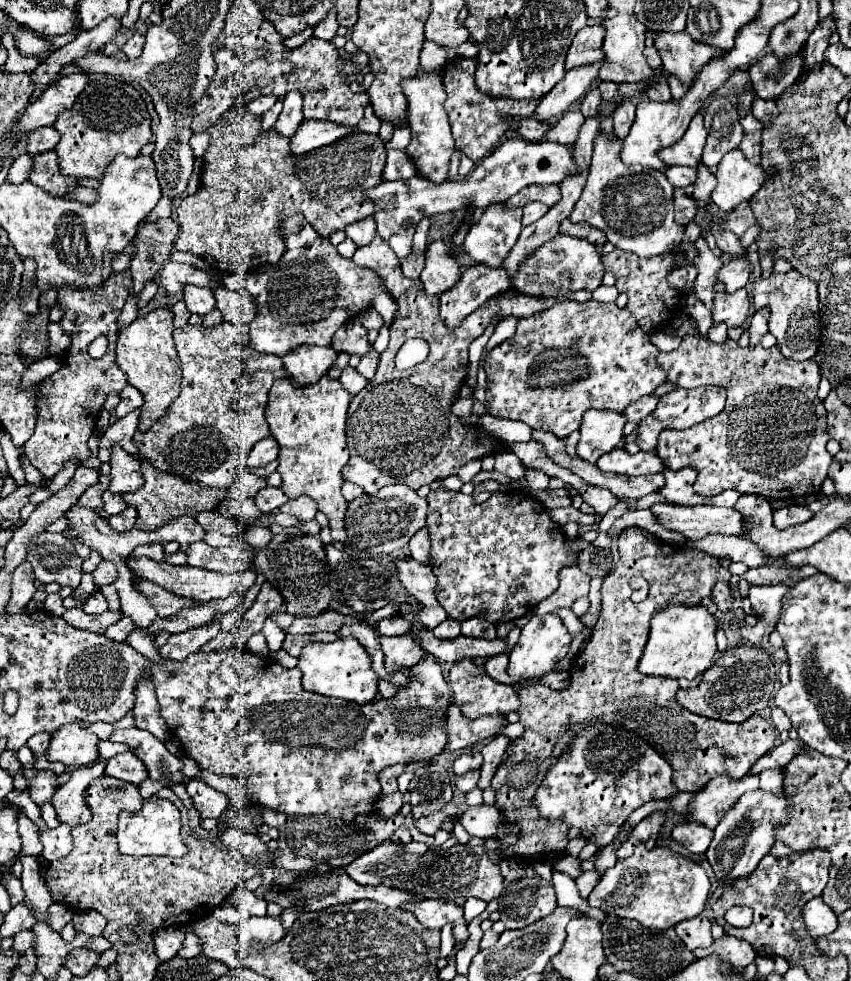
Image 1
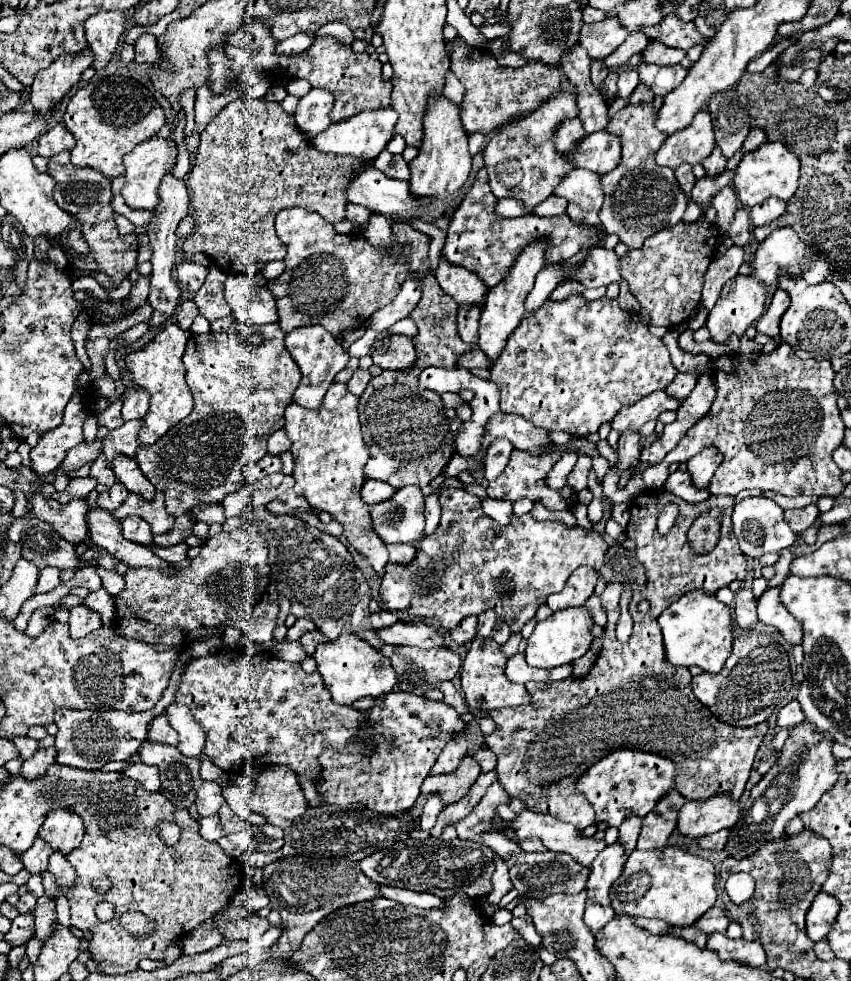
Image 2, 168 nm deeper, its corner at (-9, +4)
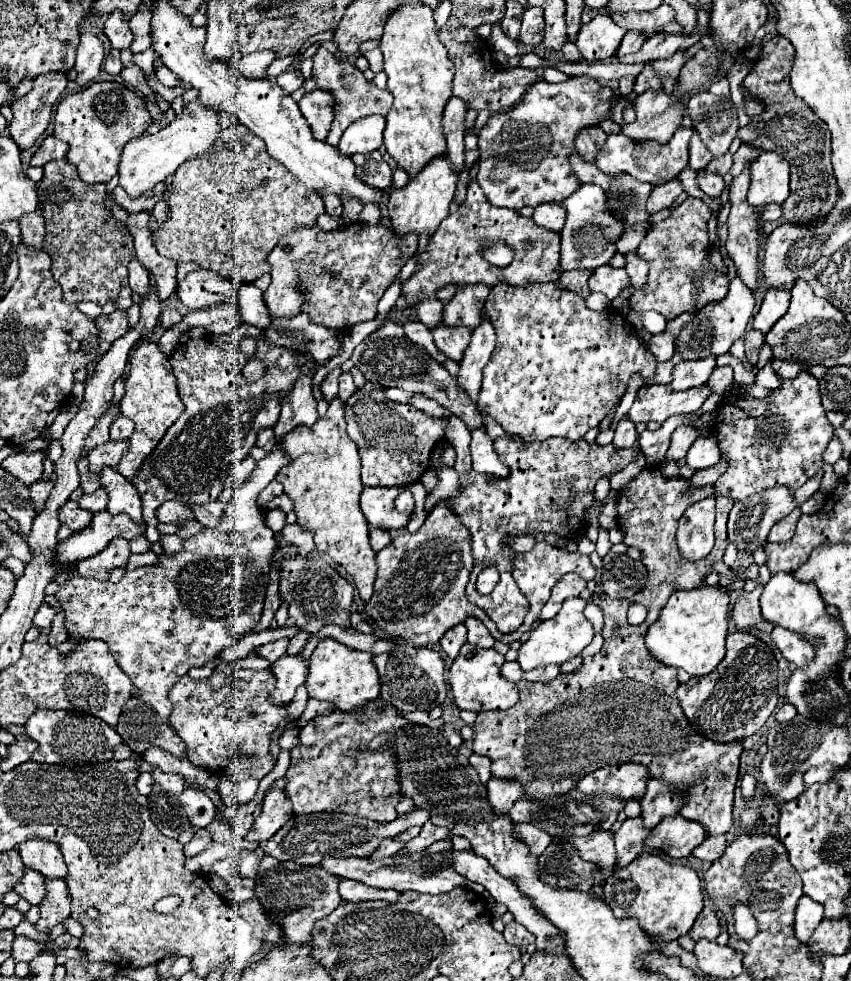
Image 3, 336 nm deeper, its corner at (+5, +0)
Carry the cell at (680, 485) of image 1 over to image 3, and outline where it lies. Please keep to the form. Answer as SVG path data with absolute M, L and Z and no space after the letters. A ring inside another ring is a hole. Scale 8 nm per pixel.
M700 437L694 441L686 455L686 465L692 469L706 469L720 461L720 449L714 437Z

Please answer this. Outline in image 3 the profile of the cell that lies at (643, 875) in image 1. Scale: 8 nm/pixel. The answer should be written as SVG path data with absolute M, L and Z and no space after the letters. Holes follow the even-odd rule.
M644 851L628 867L608 877L602 901L614 911L616 917L634 917L648 935L662 937L662 941L672 941L690 931L702 911L704 897L698 873L694 869L670 863L660 855Z

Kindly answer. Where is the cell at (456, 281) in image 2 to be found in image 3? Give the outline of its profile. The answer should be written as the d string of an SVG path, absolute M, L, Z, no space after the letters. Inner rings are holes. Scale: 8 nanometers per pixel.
M462 285L444 305L446 325L466 325L474 329L480 323L484 301L490 293L488 285Z

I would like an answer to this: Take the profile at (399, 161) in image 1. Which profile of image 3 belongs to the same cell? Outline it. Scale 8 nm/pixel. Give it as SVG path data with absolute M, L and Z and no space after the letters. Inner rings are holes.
M372 151L366 155L354 155L352 157L356 165L356 175L360 181L378 187L378 189L388 189L392 185L392 169L380 155L380 151Z

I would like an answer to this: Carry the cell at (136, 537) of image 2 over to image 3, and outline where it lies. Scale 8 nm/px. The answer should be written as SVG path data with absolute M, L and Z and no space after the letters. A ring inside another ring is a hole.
M118 537L118 539L112 539L110 545L94 555L94 561L96 565L88 565L88 559L82 559L78 561L78 573L82 577L88 577L88 579L100 579L100 581L108 581L108 571L114 569L114 567L124 567L126 561L130 557L130 549L128 549L128 541L124 537Z

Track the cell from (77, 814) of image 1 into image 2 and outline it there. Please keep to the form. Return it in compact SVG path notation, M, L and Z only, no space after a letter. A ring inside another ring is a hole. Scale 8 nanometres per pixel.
M54 809L40 827L40 837L62 855L76 849L84 837L82 819L68 809Z

